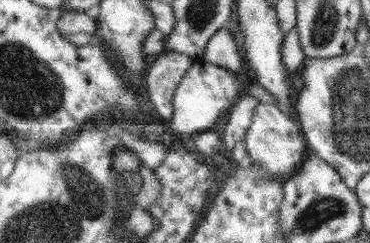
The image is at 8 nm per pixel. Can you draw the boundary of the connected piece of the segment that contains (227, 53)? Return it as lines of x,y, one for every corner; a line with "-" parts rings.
221,27
207,41
203,59
217,66
227,67
229,71
239,74
242,63
241,54
237,50
233,34
227,27

